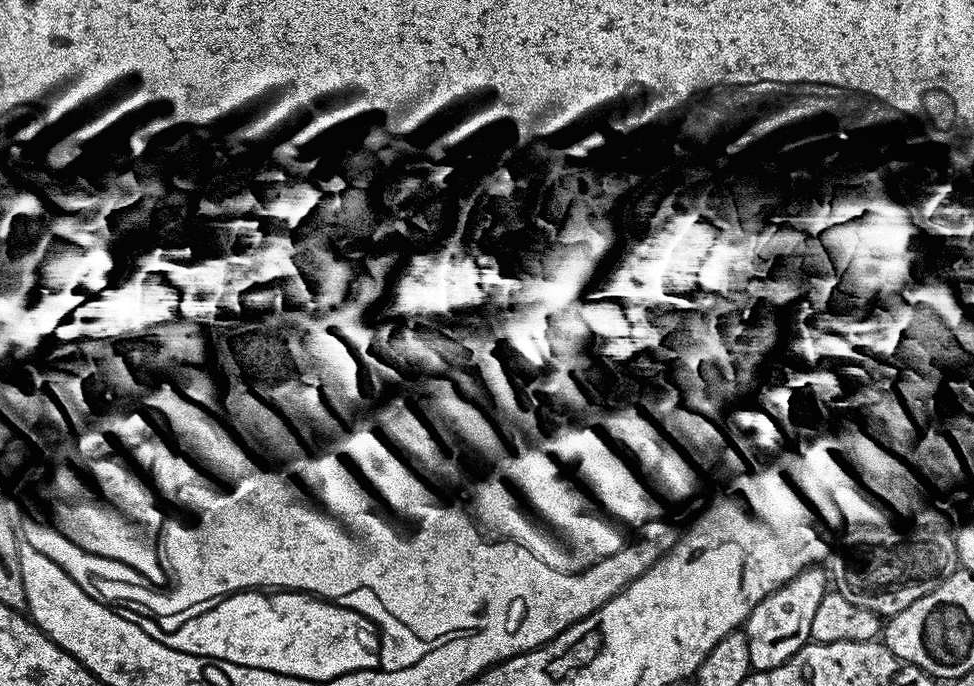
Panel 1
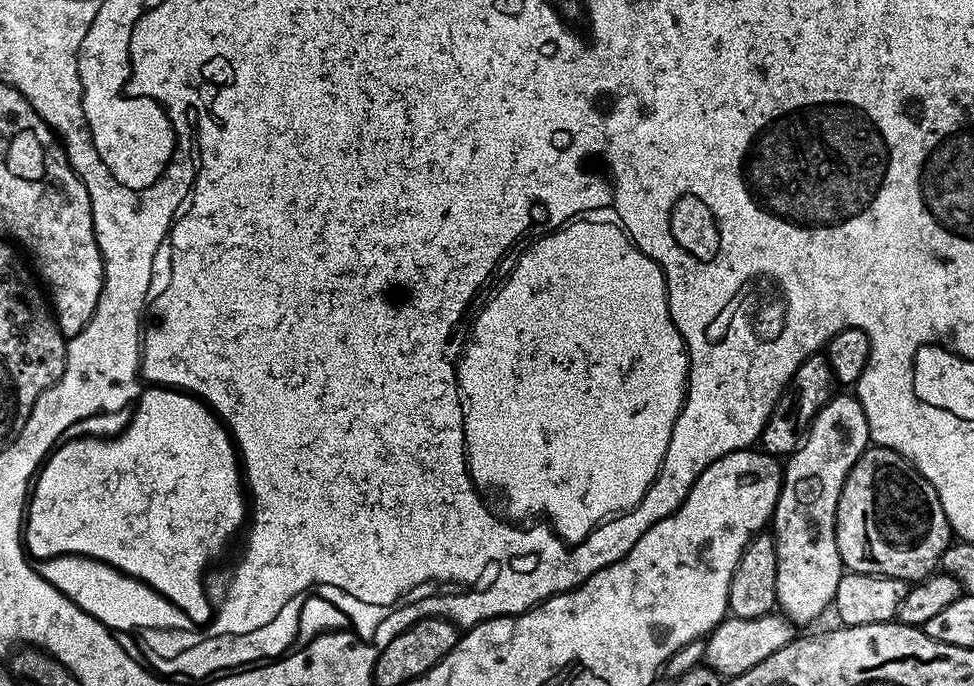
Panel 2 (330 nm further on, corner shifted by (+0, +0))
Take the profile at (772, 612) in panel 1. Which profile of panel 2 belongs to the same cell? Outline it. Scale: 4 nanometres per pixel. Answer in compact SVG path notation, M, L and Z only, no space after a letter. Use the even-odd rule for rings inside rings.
M837 394L833 396L830 402L826 402L826 406L822 406L822 410L818 410L818 414L812 420L811 428L807 429L806 435L800 442L800 447L787 457L786 463L782 468L782 479L780 482L780 493L778 494L778 502L776 508L772 512L770 521L770 532L776 542L776 557L778 558L778 594L776 595L776 603L779 611L784 619L791 620L793 625L812 624L824 611L833 607L836 591L838 590L838 582L844 576L846 571L842 558L838 554L838 542L836 541L836 511L838 510L838 498L842 494L842 486L846 482L846 474L850 474L850 470L854 466L854 462L858 462L858 458L870 446L870 437L868 434L868 414L863 403L859 404L852 396L843 396Z

